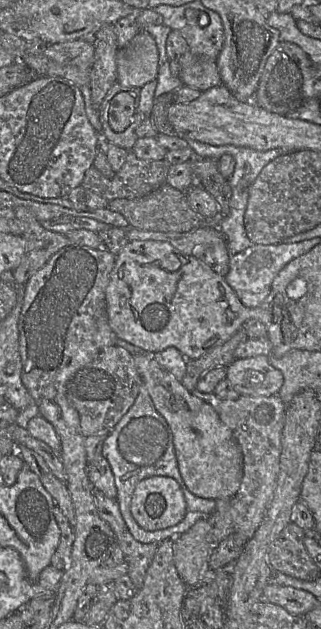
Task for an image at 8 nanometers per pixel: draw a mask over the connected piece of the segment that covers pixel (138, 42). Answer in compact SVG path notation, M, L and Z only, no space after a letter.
M142 30L116 54L117 81L124 87L142 88L158 76L159 53L151 34Z

